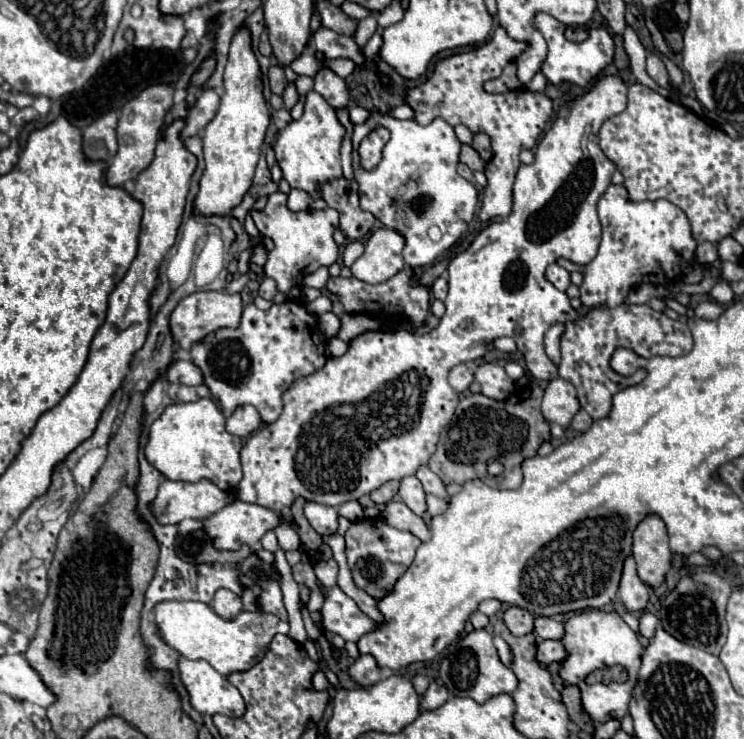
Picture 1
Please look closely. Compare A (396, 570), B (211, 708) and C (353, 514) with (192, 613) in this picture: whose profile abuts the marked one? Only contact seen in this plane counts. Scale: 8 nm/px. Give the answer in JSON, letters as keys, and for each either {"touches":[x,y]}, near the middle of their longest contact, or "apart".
{"A":"apart","B":{"touches":[206,662]},"C":"apart"}

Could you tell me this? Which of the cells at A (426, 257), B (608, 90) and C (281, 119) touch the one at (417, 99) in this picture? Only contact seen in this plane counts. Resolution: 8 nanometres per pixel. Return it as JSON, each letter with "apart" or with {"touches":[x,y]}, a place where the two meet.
{"A":{"touches":[433,120]},"B":{"touches":[511,192]},"C":"apart"}

